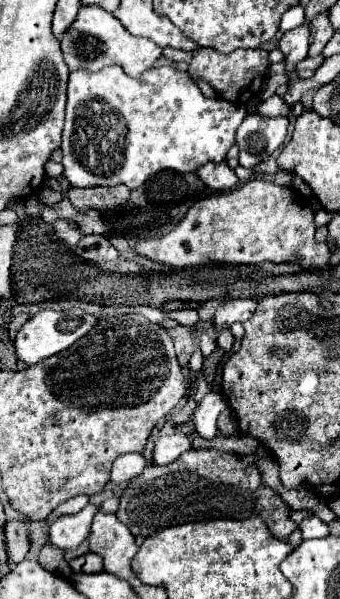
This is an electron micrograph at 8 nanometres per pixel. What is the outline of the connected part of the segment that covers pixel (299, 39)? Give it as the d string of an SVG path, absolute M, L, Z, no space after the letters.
M301 24L299 28L291 30L291 32L285 32L279 40L279 50L283 52L285 56L285 74L287 78L293 76L295 72L295 66L297 62L301 62L303 58L307 58L307 48L309 48L309 26L307 24Z

